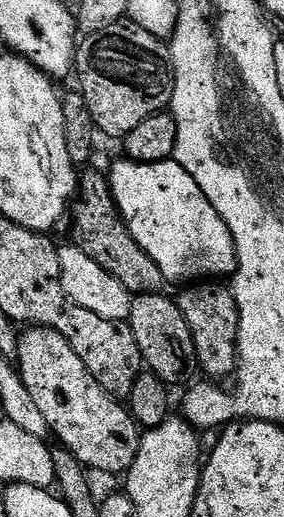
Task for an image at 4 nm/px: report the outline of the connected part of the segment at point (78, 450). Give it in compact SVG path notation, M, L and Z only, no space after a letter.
M26 327L21 330L18 338L18 359L16 362L18 374L22 377L24 387L28 387L28 395L40 407L44 419L48 419L48 427L56 438L57 444L70 452L87 470L95 469L98 473L125 474L132 467L136 459L138 442L140 440L140 426L131 416L129 408L121 400L115 399L96 383L96 379L80 363L80 355L72 351L68 339L60 335L55 329L41 327Z

